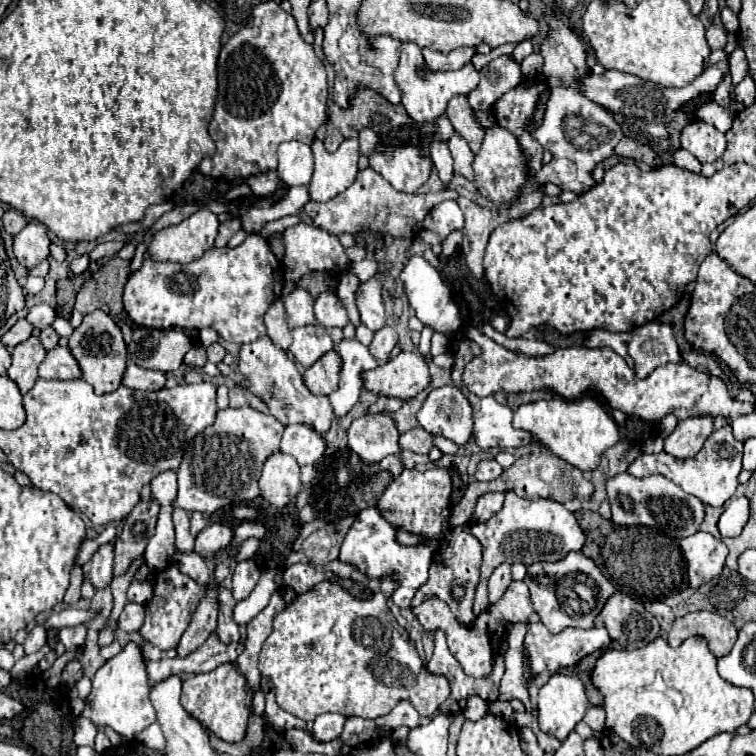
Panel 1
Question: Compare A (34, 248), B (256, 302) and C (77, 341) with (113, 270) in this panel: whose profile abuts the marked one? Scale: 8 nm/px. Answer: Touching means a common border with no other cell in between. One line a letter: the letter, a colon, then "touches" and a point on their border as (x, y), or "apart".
A: apart
B: touches (123, 290)
C: touches (103, 311)

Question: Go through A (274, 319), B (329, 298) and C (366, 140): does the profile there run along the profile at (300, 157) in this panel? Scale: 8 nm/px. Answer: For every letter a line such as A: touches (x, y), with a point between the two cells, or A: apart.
A: apart
B: apart
C: apart

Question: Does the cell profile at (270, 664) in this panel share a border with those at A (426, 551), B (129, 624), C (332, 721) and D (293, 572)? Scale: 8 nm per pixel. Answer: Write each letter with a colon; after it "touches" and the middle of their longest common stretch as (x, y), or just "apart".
A: touches (394, 582)
B: apart
C: touches (326, 713)
D: touches (312, 587)

